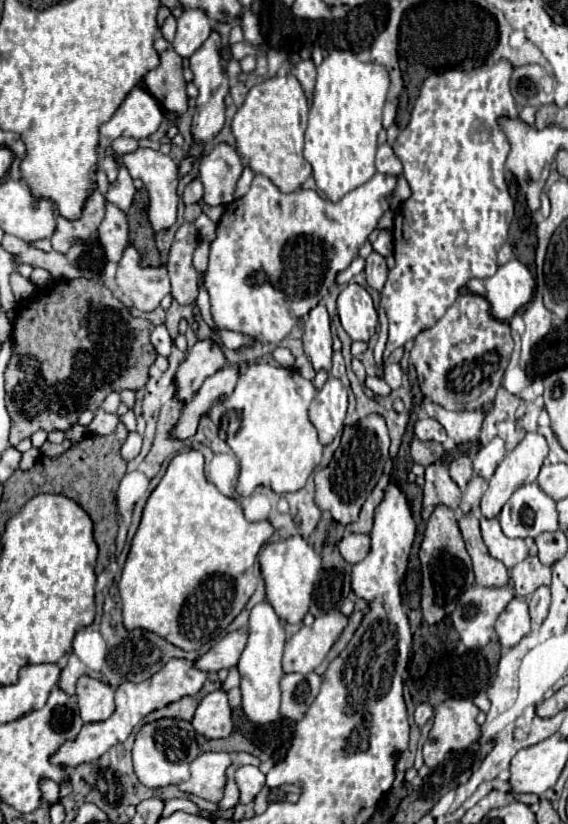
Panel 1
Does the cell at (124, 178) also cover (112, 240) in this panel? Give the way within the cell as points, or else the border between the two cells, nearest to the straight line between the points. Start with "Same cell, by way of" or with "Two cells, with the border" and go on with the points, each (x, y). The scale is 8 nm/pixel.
Two cells, with the border (106, 201), (116, 204), (119, 208), (121, 208), (121, 210), (123, 210), (123, 212), (126, 213)

